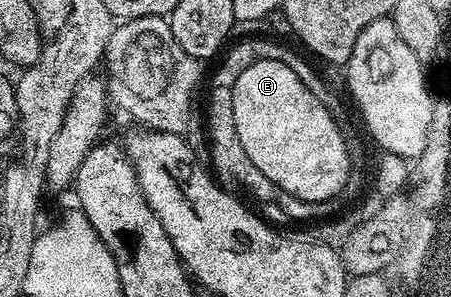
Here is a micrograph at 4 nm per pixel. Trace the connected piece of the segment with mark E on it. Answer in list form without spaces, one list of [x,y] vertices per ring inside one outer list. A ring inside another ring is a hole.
[[[258,60],[250,64],[250,68],[246,68],[246,72],[242,72],[242,76],[238,76],[231,87],[238,137],[262,176],[278,184],[278,188],[311,202],[330,200],[349,185],[348,173],[352,170],[354,159],[349,153],[347,140],[331,112],[302,84],[293,69],[278,60]]]

